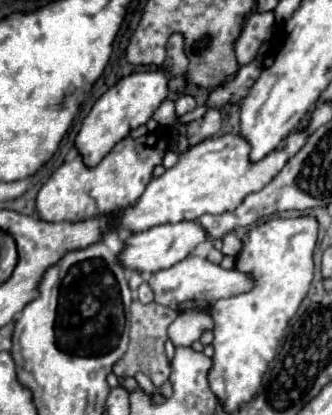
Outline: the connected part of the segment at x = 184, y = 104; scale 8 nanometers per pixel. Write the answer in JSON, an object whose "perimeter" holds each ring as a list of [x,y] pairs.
{"perimeter":[[[184,94],[184,96],[180,96],[176,100],[176,116],[184,116],[184,114],[192,112],[194,108],[196,108],[196,100],[192,96],[188,96],[188,94]]]}

